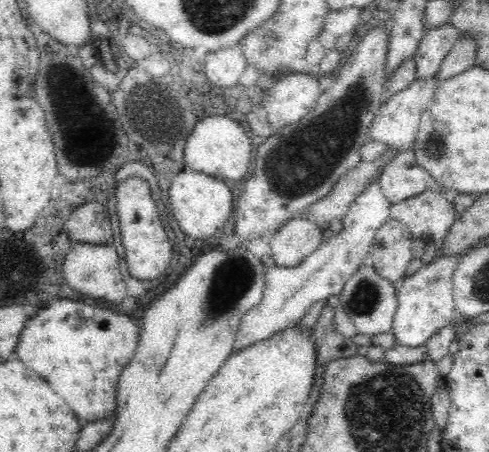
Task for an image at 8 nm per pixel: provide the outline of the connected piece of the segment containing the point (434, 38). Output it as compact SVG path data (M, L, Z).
M450 23L428 27L413 56L416 62L416 79L424 80L436 76L442 60L459 38L458 27Z

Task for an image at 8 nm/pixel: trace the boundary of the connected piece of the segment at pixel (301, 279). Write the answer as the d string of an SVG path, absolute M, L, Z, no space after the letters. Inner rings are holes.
M380 174L349 206L342 218L343 227L340 232L323 240L313 253L294 266L273 265L267 268L262 300L242 316L235 334L233 352L270 338L275 332L298 323L314 302L338 296L355 270L369 262L368 255L376 232L384 222L391 219L389 209L392 205L382 194L379 176Z

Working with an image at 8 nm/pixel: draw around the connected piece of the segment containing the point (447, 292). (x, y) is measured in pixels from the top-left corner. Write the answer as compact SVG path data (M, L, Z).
M438 254L432 262L424 264L414 274L405 276L400 281L396 296L398 304L391 328L396 344L407 347L422 346L440 328L444 328L444 324L448 326L459 317L453 297L452 274L462 255Z

